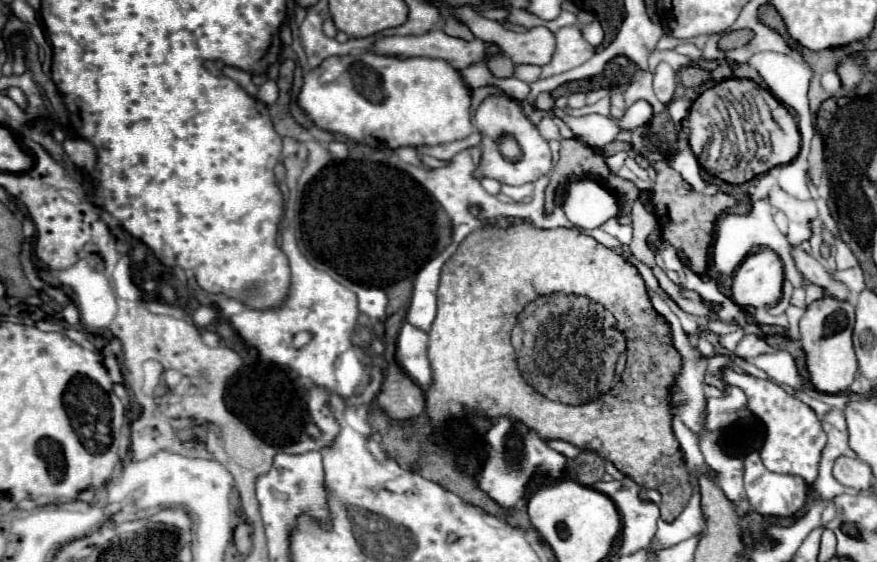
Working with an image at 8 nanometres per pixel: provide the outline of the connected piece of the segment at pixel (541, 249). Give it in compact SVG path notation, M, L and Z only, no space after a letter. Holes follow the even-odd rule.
M487 222L487 228L481 226L479 230L475 230L473 234L469 234L457 248L457 252L445 262L443 270L441 270L441 284L439 284L439 292L437 292L437 316L435 316L435 322L429 330L429 344L427 344L427 358L431 362L431 368L433 368L433 384L429 386L427 390L427 414L433 418L433 422L439 426L443 424L447 418L451 416L463 416L465 410L463 406L469 406L469 408L475 408L479 414L485 414L485 416L511 416L511 418L517 418L521 420L523 424L527 424L529 428L533 428L543 440L565 440L573 446L577 446L579 450L593 450L597 452L599 456L611 460L615 464L615 468L619 472L623 472L625 476L633 478L633 482L637 482L641 488L655 488L659 494L661 494L661 504L659 504L659 510L661 510L661 520L665 522L673 522L673 518L677 518L681 514L681 510L687 506L691 494L693 494L693 488L691 488L691 480L689 480L689 470L683 462L683 454L681 454L681 448L679 448L679 442L675 440L673 432L671 432L671 408L669 408L669 392L671 392L671 384L675 380L675 374L679 372L681 368L681 360L679 360L679 354L677 350L671 346L671 338L669 338L669 330L665 326L665 320L661 316L657 316L657 312L653 310L651 302L649 302L649 296L645 294L645 284L639 276L639 272L633 268L633 264L629 264L623 256L619 256L617 252L601 246L597 240L593 240L591 236L583 234L579 228L549 228L549 230L543 230L543 228L537 228L533 226L531 222L513 222L513 226L507 226L507 228L501 228L501 226L495 226L491 222ZM551 292L561 292L561 294L581 294L581 296L587 296L599 304L603 304L613 316L615 320L621 324L621 332L625 334L627 338L627 366L625 366L625 378L621 384L617 384L611 392L603 394L599 400L595 402L589 402L589 404L583 404L583 406L567 406L567 404L561 404L561 402L553 402L553 400L547 400L543 394L539 394L537 390L533 390L523 378L521 378L521 372L517 370L517 362L515 362L515 350L509 342L509 334L513 330L513 326L517 324L517 316L519 312L535 298L539 296L545 296L545 294L551 294Z

